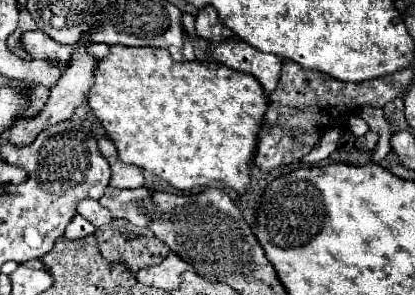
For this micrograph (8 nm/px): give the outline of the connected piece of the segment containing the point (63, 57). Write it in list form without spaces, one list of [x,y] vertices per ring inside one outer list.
[[[39,29],[23,33],[21,39],[23,39],[23,47],[31,59],[51,59],[55,63],[65,65],[69,61],[69,51],[73,49],[67,45],[59,45],[57,41],[53,41],[49,35],[41,33]]]

